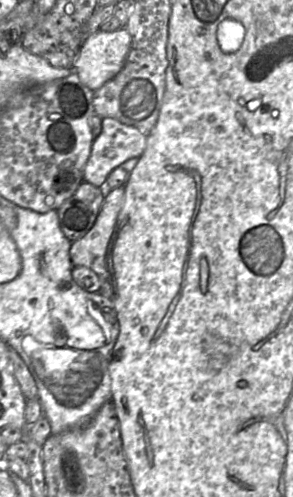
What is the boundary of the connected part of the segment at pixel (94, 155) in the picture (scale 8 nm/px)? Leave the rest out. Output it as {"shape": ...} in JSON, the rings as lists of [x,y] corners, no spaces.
{"shape":[[[102,118],[101,132],[94,138],[90,155],[83,170],[83,180],[98,188],[105,188],[105,181],[112,170],[131,158],[139,158],[146,147],[147,135],[137,128],[120,121]]]}

